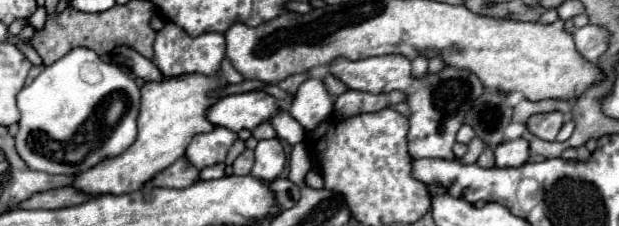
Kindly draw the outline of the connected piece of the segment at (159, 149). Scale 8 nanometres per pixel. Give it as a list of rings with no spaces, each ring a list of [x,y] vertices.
[[[189,73],[179,75],[165,81],[149,81],[141,87],[141,111],[139,111],[139,135],[137,141],[121,155],[113,159],[105,159],[99,165],[91,167],[89,171],[77,175],[73,187],[91,193],[91,195],[121,195],[133,193],[141,189],[153,173],[167,169],[179,157],[183,157],[189,141],[199,133],[209,133],[215,125],[207,119],[207,111],[215,105],[221,95],[219,91],[225,87],[221,73],[217,75],[201,75]]]

